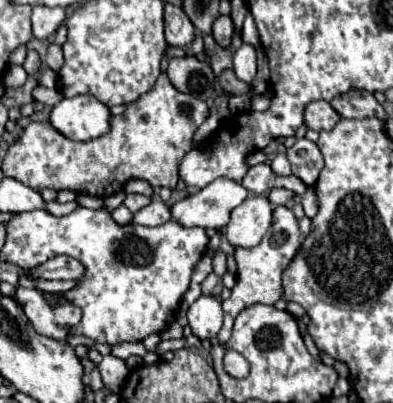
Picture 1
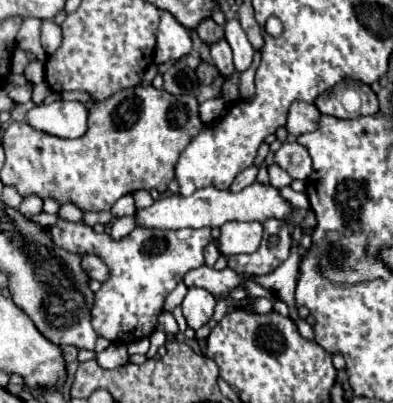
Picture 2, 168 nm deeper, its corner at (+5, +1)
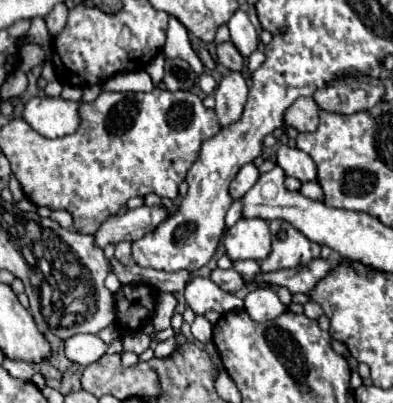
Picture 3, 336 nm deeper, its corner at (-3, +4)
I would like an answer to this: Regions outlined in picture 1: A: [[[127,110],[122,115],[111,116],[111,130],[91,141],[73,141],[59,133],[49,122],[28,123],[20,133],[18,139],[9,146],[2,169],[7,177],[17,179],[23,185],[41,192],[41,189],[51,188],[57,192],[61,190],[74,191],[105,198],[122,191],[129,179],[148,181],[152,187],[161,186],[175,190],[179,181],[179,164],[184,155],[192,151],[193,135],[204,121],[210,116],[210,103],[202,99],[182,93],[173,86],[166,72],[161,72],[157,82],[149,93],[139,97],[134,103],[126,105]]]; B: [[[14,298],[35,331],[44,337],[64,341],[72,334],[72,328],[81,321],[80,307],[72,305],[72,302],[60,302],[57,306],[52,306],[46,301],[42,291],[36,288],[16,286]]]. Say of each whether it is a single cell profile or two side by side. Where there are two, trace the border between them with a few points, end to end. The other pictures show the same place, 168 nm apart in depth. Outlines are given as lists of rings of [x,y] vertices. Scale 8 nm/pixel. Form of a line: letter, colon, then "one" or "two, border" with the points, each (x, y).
A: one
B: one

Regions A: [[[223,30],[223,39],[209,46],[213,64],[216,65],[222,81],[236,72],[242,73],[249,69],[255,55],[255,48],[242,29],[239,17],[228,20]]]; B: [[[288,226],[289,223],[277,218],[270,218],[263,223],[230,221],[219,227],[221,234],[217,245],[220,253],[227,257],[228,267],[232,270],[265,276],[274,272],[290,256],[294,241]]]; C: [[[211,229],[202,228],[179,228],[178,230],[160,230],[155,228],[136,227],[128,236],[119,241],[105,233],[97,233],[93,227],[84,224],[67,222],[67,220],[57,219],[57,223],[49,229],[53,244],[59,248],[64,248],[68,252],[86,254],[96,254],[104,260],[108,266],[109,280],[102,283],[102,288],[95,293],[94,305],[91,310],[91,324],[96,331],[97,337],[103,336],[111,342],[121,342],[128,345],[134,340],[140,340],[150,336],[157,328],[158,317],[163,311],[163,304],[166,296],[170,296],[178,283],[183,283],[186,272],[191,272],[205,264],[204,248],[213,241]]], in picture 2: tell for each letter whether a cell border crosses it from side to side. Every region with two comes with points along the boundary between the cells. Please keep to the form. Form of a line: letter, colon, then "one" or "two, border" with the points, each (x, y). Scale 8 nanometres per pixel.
A: two, border (223, 39), (231, 50), (233, 67), (236, 71)
B: two, border (263, 223), (259, 246), (252, 253), (240, 253), (227, 257)
C: one

